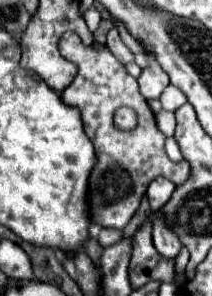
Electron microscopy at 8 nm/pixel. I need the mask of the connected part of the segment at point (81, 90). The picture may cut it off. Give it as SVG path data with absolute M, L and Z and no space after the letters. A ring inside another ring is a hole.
M67 31L59 39L59 53L77 65L77 75L73 83L61 91L61 99L81 111L85 133L93 141L97 153L97 165L89 181L91 221L101 227L123 229L139 209L141 197L155 177L161 175L179 185L189 179L191 165L187 161L175 163L167 157L163 147L165 135L157 129L155 115L151 113L147 99L139 93L137 79L125 71L107 47L95 49L93 45L83 45L79 35ZM119 107L135 109L137 125L131 131L121 131L115 127L113 115Z

